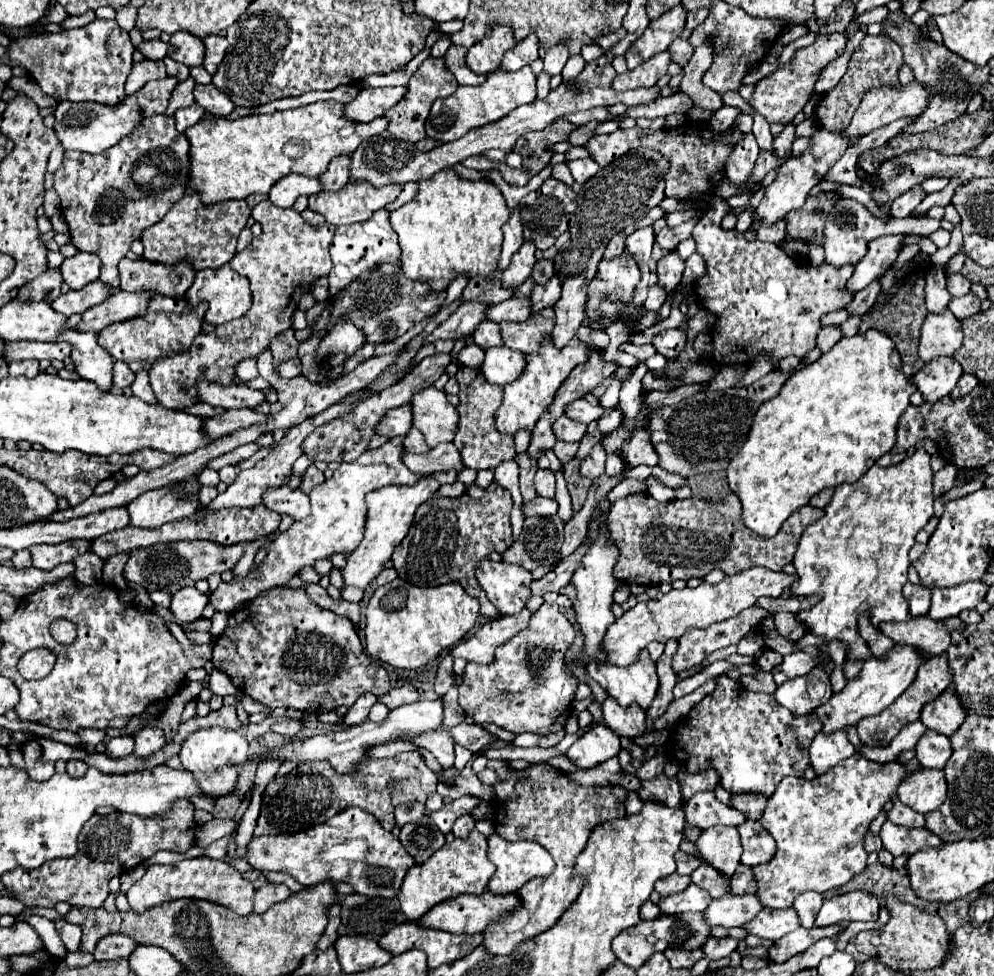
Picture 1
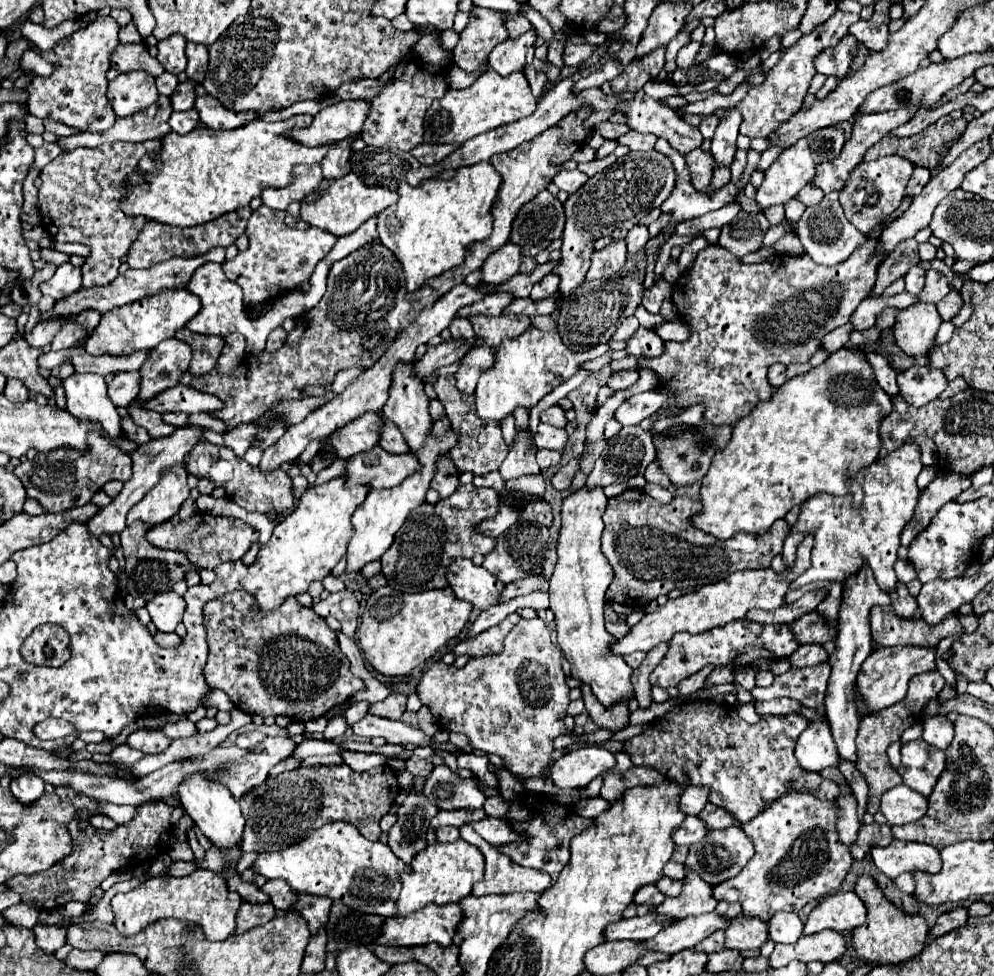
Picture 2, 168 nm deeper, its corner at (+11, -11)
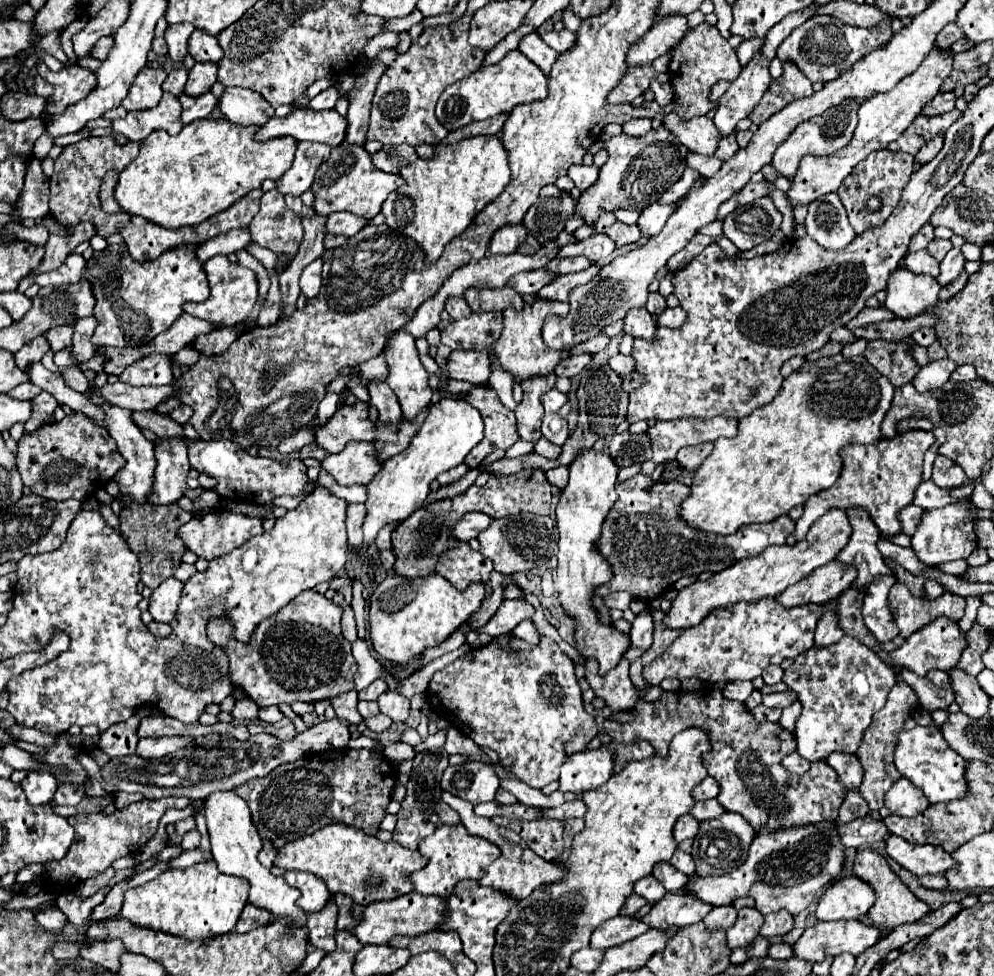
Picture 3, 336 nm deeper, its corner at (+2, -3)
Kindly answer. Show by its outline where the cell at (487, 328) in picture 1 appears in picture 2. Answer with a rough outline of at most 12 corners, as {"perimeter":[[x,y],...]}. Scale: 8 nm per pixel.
{"perimeter":[[452,319],[448,329],[460,341],[476,337],[468,319]]}

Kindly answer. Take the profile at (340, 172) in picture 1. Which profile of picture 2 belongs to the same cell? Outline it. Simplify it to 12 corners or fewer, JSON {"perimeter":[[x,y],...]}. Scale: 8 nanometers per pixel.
{"perimeter":[[350,139],[330,147],[320,163],[324,179],[350,173]]}

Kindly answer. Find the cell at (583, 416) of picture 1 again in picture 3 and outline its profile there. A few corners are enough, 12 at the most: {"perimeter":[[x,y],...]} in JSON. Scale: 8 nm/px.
{"perimeter":[[555,387],[541,395],[545,413],[557,413],[567,395]]}

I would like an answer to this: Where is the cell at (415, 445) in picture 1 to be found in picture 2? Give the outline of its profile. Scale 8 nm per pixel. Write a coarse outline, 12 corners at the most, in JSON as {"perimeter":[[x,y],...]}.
{"perimeter":[[388,419],[380,445],[390,453],[408,453],[408,445]]}

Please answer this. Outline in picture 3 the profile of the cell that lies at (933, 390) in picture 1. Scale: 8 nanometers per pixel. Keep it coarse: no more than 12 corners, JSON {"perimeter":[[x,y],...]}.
{"perimeter":[[951,359],[931,361],[915,375],[917,391],[939,389],[955,371]]}

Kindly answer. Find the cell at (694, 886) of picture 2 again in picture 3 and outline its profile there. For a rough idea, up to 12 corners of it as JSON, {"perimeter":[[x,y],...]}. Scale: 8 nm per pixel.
{"perimeter":[[667,893],[641,921],[667,931],[699,923],[707,903]]}

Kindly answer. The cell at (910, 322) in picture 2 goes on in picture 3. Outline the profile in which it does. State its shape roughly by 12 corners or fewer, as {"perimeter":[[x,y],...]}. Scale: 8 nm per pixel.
{"perimeter":[[899,267],[885,307],[899,319],[935,305],[941,285]]}

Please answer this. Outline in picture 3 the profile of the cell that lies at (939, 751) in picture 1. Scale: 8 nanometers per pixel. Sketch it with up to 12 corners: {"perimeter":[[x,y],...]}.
{"perimeter":[[941,729],[901,731],[895,767],[929,803],[969,793]]}

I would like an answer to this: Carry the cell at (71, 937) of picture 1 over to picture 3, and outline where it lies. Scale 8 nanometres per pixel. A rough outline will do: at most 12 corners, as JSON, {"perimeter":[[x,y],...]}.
{"perimeter":[[55,905],[37,911],[35,919],[45,929],[61,929],[67,915]]}

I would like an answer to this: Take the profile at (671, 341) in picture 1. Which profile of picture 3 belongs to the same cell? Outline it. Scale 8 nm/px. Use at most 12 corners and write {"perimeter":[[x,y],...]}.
{"perimeter":[[629,309],[623,331],[651,339],[655,321],[645,309]]}

